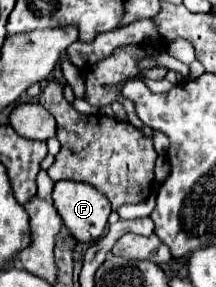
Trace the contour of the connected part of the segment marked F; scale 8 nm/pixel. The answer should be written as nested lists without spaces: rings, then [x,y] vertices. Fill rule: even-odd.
[[[60,180],[54,184],[52,200],[64,226],[78,242],[92,244],[102,236],[112,210],[108,198],[94,186]]]

